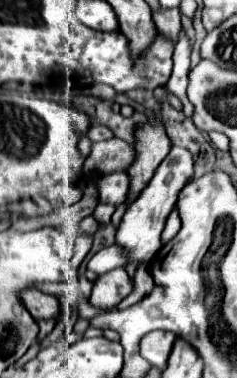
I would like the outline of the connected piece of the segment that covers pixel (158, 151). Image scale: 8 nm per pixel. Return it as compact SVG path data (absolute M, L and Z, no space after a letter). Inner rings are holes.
M160 119L148 121L146 125L138 127L134 135L136 135L136 143L134 143L136 161L128 169L128 177L130 177L128 203L134 201L136 195L146 187L146 183L152 179L154 171L158 169L158 165L164 161L164 157L172 147Z

